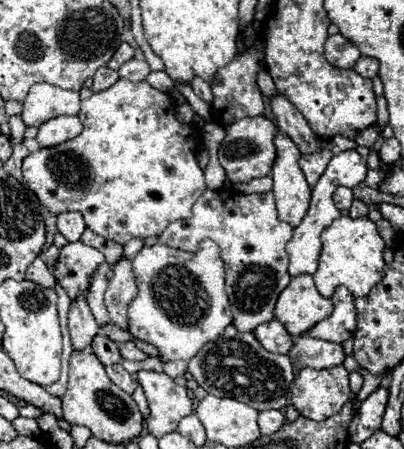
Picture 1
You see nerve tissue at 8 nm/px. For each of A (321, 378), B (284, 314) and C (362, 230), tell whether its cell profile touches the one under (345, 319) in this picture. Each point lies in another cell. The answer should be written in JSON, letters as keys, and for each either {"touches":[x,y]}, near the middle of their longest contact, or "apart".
{"A":"apart","B":{"touches":[322,318]},"C":{"touches":[347,290]}}

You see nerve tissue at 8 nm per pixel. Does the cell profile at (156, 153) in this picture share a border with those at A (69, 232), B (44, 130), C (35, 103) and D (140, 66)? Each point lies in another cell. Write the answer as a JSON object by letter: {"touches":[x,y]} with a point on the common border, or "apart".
{"A":{"touches":[76,211]},"B":{"touches":[70,138]},"C":{"touches":[80,107]},"D":{"touches":[132,80]}}

